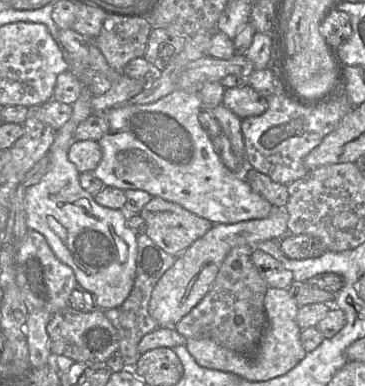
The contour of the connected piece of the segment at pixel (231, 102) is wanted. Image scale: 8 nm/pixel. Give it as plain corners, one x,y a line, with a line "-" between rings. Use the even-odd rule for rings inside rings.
246,83
242,87
225,89
222,104
240,119
245,119
263,114
268,107
268,99

